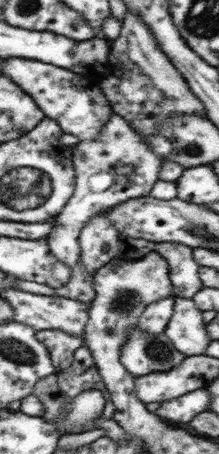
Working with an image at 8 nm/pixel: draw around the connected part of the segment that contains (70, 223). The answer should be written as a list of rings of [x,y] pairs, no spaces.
[[[113,114],[107,123],[102,125],[99,135],[94,140],[82,140],[72,147],[70,156],[75,166],[75,191],[68,199],[66,206],[60,211],[55,219],[55,229],[46,239],[50,252],[60,261],[65,262],[66,266],[71,267],[71,279],[68,283],[60,288],[55,289],[58,296],[79,300],[80,302],[90,303],[95,297],[93,284],[94,270],[87,270],[80,262],[80,245],[78,237],[82,227],[95,215],[107,208],[111,208],[121,202],[130,200],[131,198],[148,197],[154,183],[159,180],[158,171],[163,161],[160,161],[152,149],[141,140],[140,133],[136,131],[130,122],[124,117]]]

